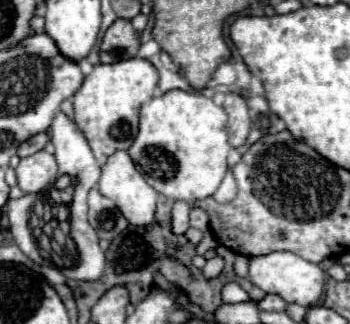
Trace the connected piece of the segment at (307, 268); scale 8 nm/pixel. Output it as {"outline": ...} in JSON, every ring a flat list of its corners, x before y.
{"outline":[[274,251,268,255,252,257,248,267,250,267,248,279,256,287,260,287,264,293,280,295,286,303,298,303,302,307,312,307,324,291,324,271,316,263,310,263,290,251]]}

